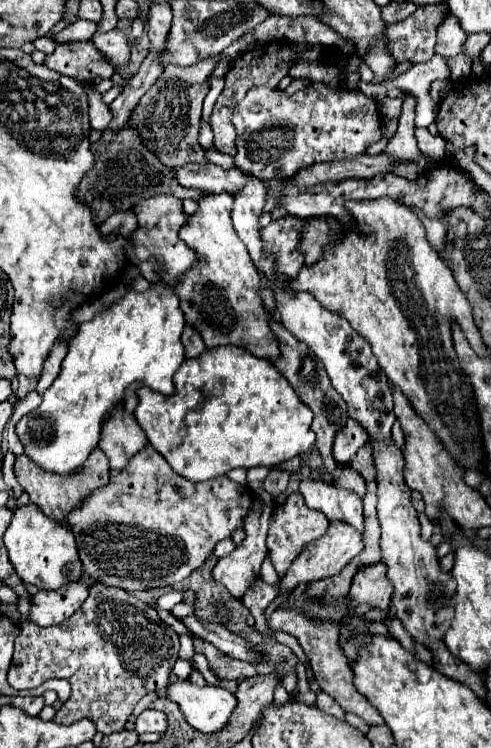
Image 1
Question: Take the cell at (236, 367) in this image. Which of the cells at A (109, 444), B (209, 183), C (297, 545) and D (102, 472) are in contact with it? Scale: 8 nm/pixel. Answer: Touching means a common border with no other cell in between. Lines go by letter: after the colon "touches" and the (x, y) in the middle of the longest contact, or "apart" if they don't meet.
A: touches (141, 428)
B: apart
C: apart
D: apart

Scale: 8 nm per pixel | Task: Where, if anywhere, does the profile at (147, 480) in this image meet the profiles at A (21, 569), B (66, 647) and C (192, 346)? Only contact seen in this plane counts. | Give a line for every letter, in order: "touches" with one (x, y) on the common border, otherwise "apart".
A: touches (76, 548)
B: touches (115, 587)
C: apart

